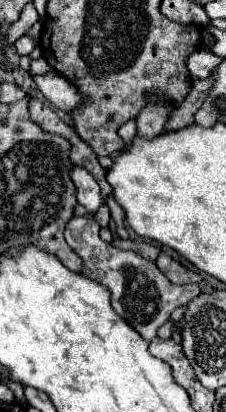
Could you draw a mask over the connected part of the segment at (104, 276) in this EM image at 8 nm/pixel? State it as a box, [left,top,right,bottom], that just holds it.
[66,218,200,342]

